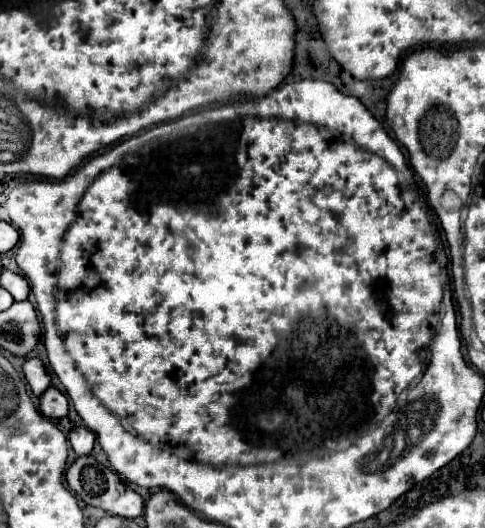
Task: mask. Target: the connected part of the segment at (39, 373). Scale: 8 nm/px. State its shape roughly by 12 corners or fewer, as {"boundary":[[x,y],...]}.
{"boundary":[[38,358],[24,362],[24,376],[36,396],[50,386]]}

